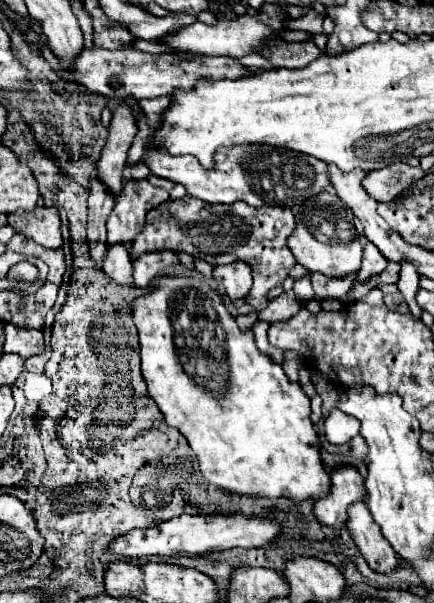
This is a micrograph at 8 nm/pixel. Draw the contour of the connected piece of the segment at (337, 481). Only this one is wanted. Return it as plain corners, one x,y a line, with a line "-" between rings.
338,466
330,472
330,492
326,498
314,500
314,516
320,524
344,528
346,508
356,500
366,498
364,480
354,466

